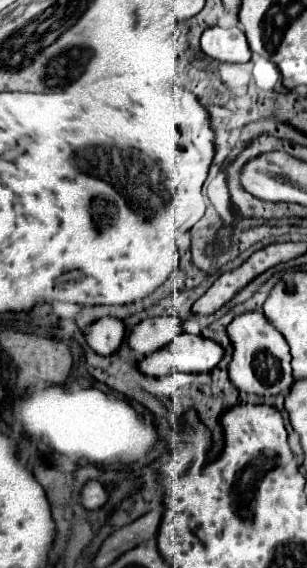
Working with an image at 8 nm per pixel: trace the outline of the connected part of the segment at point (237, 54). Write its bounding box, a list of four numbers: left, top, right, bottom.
[200,27,250,63]

